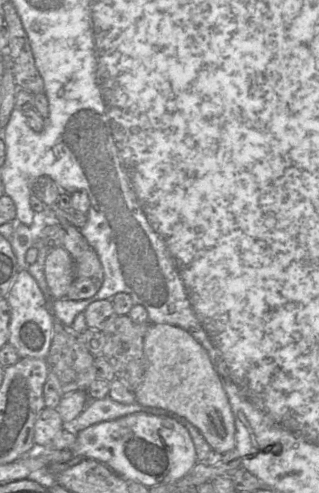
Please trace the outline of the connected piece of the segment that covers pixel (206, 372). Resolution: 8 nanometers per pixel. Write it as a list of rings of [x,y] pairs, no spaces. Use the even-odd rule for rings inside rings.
[[[150,324],[144,336],[146,369],[141,384],[135,389],[136,402],[142,406],[165,409],[188,420],[215,451],[224,454],[235,449],[234,414],[219,375],[204,347],[186,330],[171,324]]]

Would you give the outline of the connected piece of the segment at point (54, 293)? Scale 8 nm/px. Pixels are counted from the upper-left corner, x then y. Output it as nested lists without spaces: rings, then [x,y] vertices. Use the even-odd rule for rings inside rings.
[[[63,246],[53,248],[48,253],[45,278],[52,298],[65,298],[75,278],[75,260]]]

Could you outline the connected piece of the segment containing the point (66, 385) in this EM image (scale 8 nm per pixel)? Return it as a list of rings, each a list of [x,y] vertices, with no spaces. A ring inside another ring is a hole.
[[[54,317],[52,342],[45,357],[48,373],[54,374],[59,380],[62,395],[76,391],[87,391],[91,383],[97,379],[94,368],[94,356],[82,340],[82,334],[71,326],[63,324]]]

